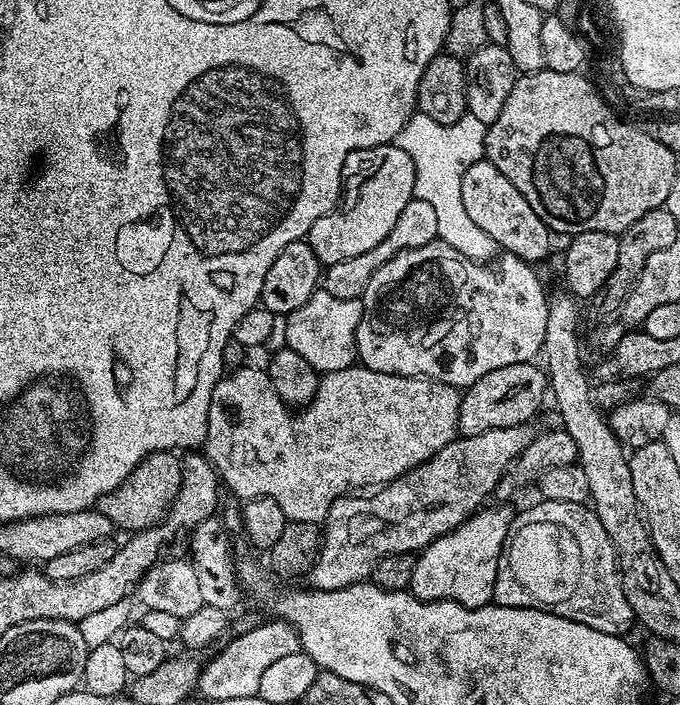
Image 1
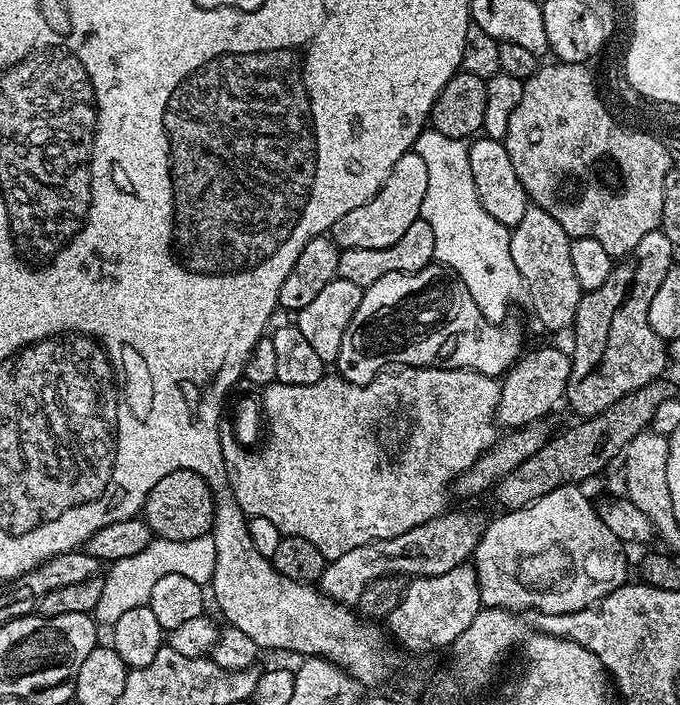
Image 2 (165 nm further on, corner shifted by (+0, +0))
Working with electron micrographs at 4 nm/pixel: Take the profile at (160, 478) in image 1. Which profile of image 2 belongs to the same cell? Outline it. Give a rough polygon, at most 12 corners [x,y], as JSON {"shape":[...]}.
{"shape":[[190,470],[154,486],[142,518],[157,538],[211,531],[215,497]]}

